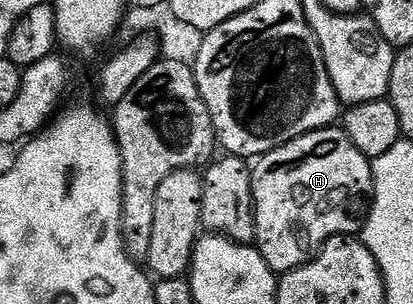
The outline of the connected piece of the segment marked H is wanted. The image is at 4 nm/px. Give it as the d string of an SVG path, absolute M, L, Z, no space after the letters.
M342 128L313 130L253 163L254 233L264 260L276 272L305 266L331 238L358 236L370 219L374 168Z

